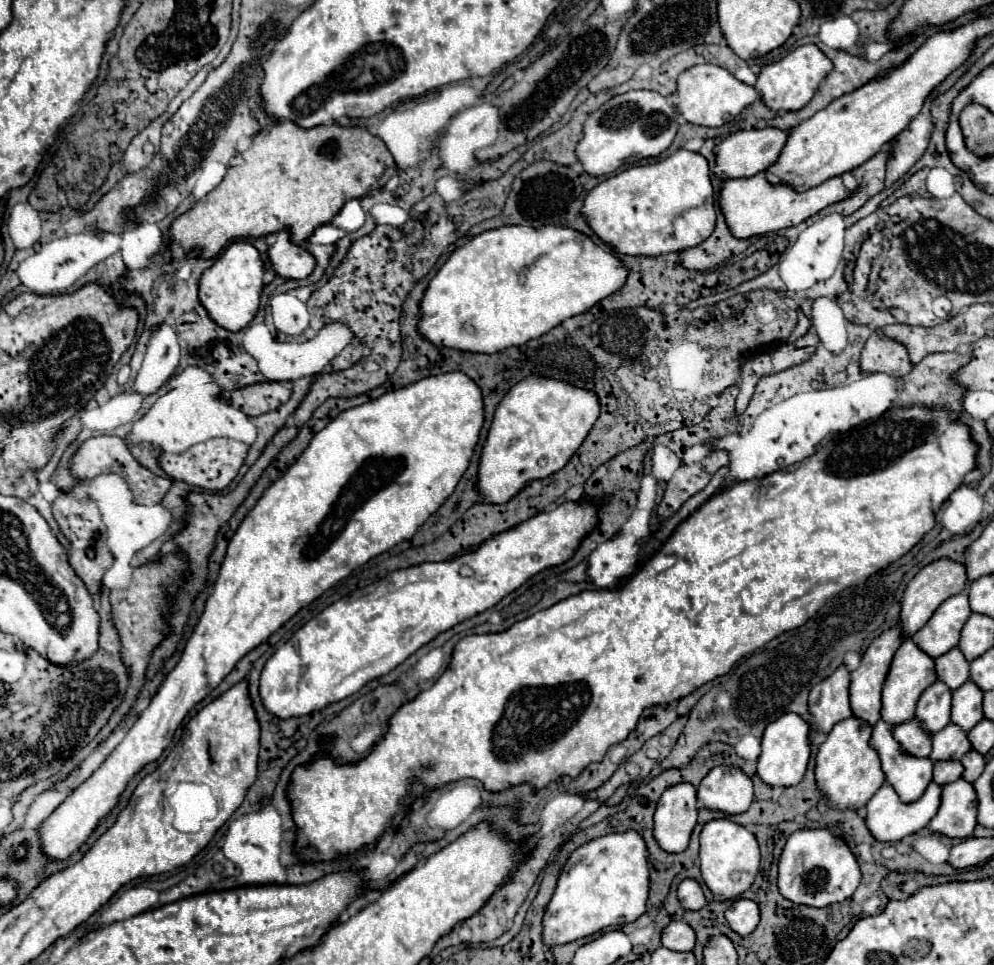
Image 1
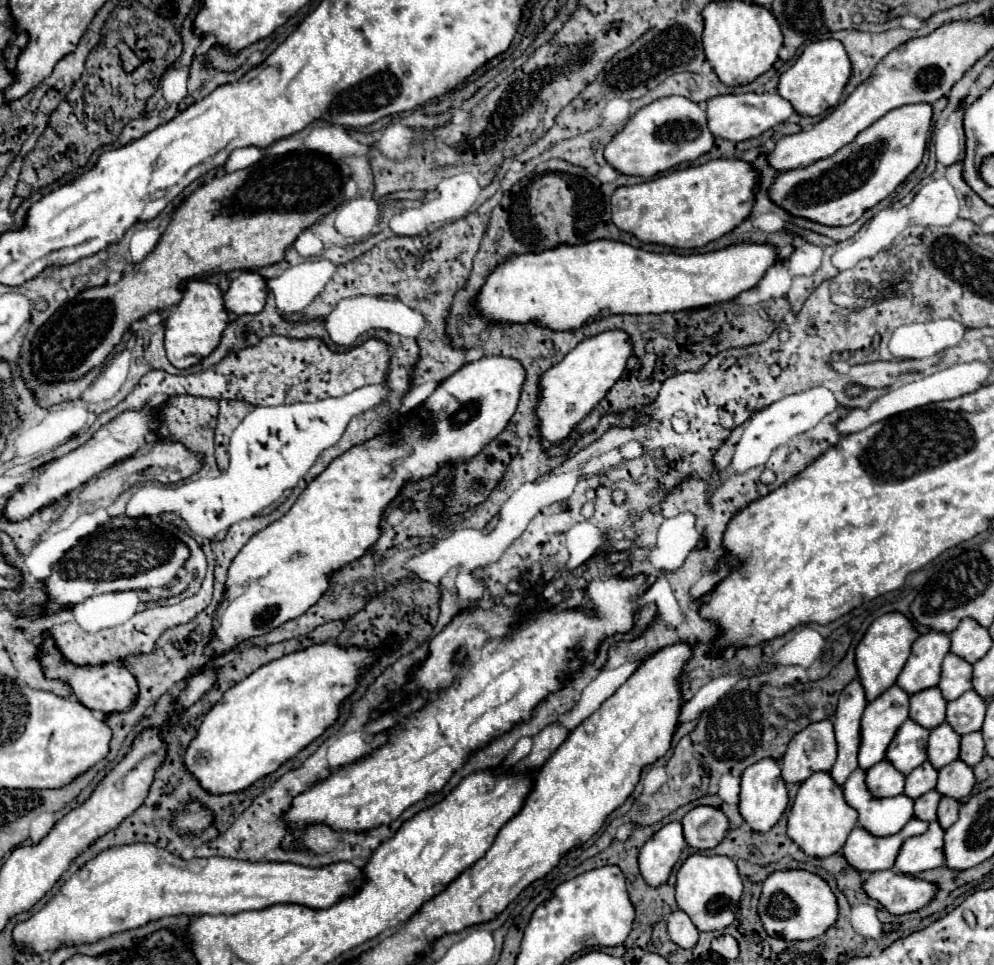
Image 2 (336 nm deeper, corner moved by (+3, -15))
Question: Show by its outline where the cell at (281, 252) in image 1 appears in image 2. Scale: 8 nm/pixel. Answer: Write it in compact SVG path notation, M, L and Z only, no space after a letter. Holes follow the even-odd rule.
M242 270L224 294L224 306L234 314L258 314L268 296L266 280L252 270Z

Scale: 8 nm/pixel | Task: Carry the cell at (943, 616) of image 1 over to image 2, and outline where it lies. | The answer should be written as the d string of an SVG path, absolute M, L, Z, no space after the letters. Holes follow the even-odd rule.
M930 630L912 644L912 654L902 668L896 684L908 694L932 688L940 682L942 660L950 652L950 636L946 632Z

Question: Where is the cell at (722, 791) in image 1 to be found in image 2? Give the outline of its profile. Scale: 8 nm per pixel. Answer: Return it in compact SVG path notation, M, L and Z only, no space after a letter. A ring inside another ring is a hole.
M696 806L682 818L682 826L684 838L692 848L708 850L724 840L730 822L716 806Z

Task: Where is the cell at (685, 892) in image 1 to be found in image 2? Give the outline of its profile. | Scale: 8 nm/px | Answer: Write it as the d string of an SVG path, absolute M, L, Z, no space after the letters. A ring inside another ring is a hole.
M676 910L668 914L666 918L668 924L668 934L670 938L680 946L680 948L692 948L698 940L698 928L692 924L690 916L682 910Z

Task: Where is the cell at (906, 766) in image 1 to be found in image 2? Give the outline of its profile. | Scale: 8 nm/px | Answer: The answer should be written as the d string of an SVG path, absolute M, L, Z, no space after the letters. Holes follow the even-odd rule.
M856 768L842 786L844 798L858 810L858 824L868 828L874 836L892 836L900 832L914 816L914 800L906 794L892 798L878 798L866 788L866 774Z

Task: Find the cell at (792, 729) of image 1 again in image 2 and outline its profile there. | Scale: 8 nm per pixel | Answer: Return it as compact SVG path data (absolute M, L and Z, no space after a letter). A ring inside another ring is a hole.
M764 758L764 760L748 766L744 770L744 774L742 774L740 814L750 824L750 828L756 830L756 832L770 830L780 820L780 816L784 814L784 810L788 806L788 788L786 788L786 782L782 780L782 774L780 772L782 770L780 770L778 760Z

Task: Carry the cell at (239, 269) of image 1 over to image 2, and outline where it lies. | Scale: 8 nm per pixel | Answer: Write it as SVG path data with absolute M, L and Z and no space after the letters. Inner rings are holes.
M200 280L188 282L184 288L184 298L180 300L176 312L166 316L164 344L168 360L176 368L190 368L198 364L202 358L206 358L218 348L222 332L228 328L228 324L230 324L230 312L224 306L222 290L210 282L200 282Z

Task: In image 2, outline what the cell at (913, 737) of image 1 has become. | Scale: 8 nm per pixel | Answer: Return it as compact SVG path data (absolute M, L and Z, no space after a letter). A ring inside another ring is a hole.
M882 760L866 770L866 784L870 792L878 798L882 796L898 796L904 792L906 776L894 768L890 760Z

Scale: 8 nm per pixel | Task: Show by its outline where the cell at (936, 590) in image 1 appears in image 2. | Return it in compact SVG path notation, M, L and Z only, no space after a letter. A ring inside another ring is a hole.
M900 612L884 614L870 624L868 632L864 634L864 638L856 648L856 666L858 666L860 682L864 684L864 690L866 690L866 700L874 700L876 696L880 696L880 692L884 692L896 682L898 674L902 672L910 656L910 648L916 638L918 638L918 632L912 620Z

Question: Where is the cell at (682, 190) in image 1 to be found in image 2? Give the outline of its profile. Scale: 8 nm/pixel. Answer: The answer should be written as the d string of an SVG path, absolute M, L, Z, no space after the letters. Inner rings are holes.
M708 160L700 166L688 166L682 170L674 170L672 174L664 174L656 180L634 184L634 186L620 186L612 194L612 222L628 232L634 234L642 242L650 244L664 244L672 248L702 248L712 240L722 238L730 230L734 230L752 210L754 204L754 186L756 186L756 172L750 164L742 160Z

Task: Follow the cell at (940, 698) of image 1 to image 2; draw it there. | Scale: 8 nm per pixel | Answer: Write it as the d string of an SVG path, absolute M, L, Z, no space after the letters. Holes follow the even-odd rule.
M906 720L890 742L886 758L900 772L912 772L912 768L920 766L928 758L928 736L928 728L916 724L914 720Z

